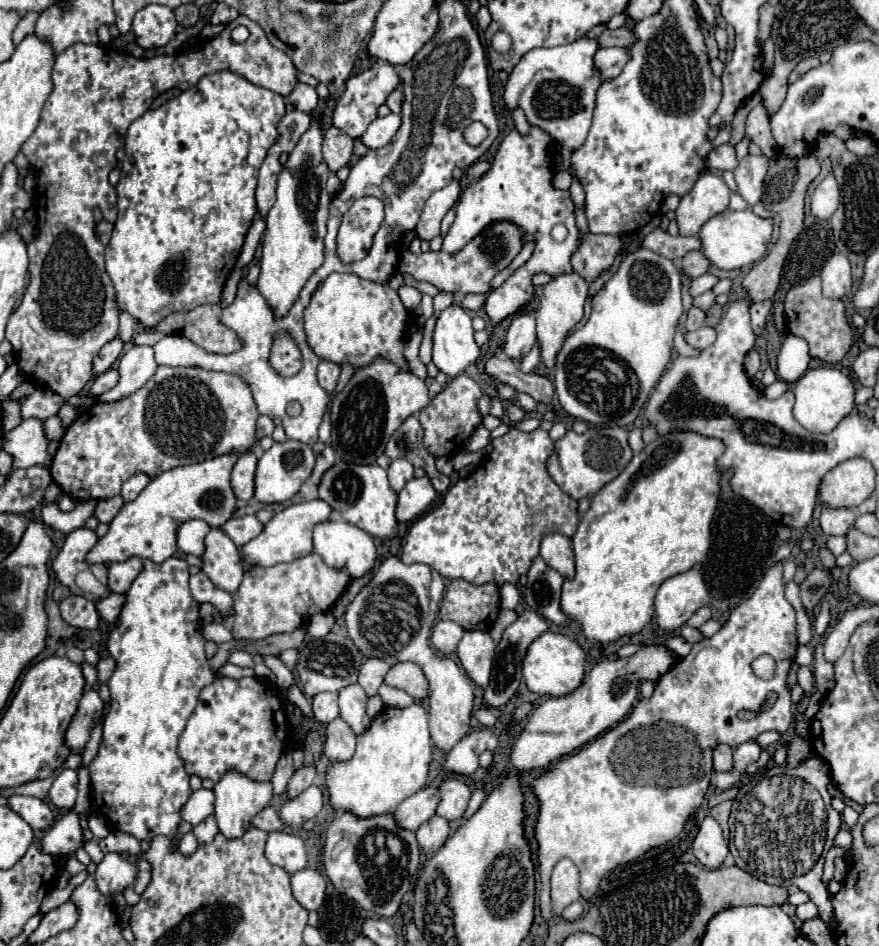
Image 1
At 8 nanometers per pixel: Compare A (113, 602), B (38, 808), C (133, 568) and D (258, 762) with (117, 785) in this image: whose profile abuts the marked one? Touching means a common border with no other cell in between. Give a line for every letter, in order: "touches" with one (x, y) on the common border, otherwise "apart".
A: touches (120, 608)
B: apart
C: touches (134, 578)
D: touches (185, 726)

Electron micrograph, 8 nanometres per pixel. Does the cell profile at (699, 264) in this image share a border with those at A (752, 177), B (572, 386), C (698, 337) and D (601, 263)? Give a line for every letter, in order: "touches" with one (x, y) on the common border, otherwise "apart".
A: apart
B: touches (678, 269)
C: apart
D: apart

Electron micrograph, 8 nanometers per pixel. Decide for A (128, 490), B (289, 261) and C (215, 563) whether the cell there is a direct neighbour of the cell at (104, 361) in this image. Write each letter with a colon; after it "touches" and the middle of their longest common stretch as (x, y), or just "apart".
A: apart
B: apart
C: apart

